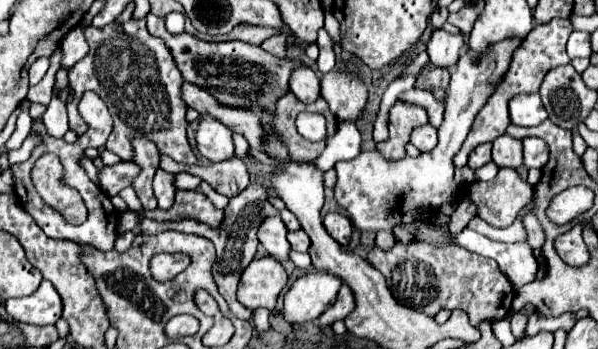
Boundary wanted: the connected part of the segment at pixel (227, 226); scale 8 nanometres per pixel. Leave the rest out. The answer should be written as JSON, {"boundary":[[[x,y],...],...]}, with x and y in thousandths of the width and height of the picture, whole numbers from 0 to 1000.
{"boundary":[[[420,524],[410,547],[403,547],[396,564],[390,564],[376,599],[376,622],[373,622],[373,645],[366,656],[349,656],[346,645],[339,639],[329,639],[329,633],[296,633],[296,639],[266,639],[266,633],[256,633],[256,628],[246,628],[246,622],[236,622],[222,605],[206,605],[196,616],[196,645],[199,645],[199,668],[209,668],[209,662],[222,662],[232,650],[236,668],[242,673],[259,673],[259,668],[269,668],[276,656],[296,656],[296,662],[306,662],[306,668],[326,668],[326,673],[339,673],[346,685],[356,691],[360,713],[363,713],[363,748],[356,759],[356,794],[360,794],[360,811],[366,822],[366,840],[376,851],[383,885],[390,891],[393,908],[400,914],[420,914],[423,908],[423,891],[413,885],[410,874],[400,874],[396,862],[396,811],[400,811],[400,794],[403,782],[410,777],[410,765],[426,742],[426,725],[430,725],[430,702],[433,702],[433,685],[430,685],[430,656],[433,645],[440,639],[440,622],[457,622],[463,616],[467,605],[450,582],[450,547],[436,530],[436,524]]]}

